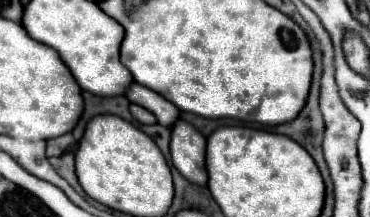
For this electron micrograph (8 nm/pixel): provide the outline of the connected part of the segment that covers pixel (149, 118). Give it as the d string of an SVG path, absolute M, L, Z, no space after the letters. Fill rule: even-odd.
M130 104L130 112L132 112L134 120L138 120L140 124L156 124L154 114L150 114L146 108L142 108L138 104Z

